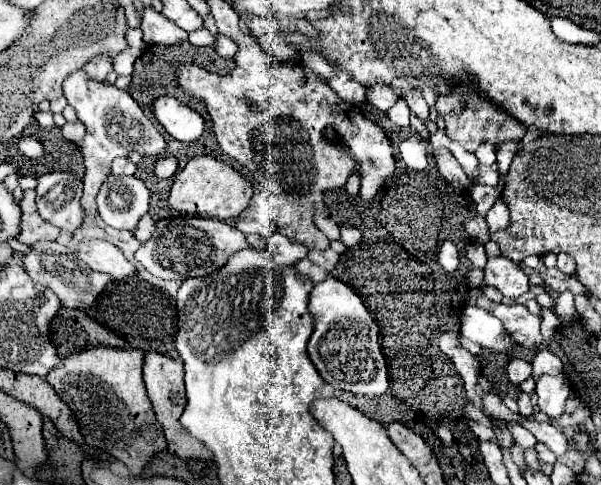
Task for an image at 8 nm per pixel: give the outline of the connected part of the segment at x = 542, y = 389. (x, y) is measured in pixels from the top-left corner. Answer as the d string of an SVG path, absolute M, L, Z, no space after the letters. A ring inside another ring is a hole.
M541 375L535 381L535 393L539 397L537 405L539 411L551 415L551 417L559 417L565 411L565 399L571 393L571 383L567 381L565 375Z

